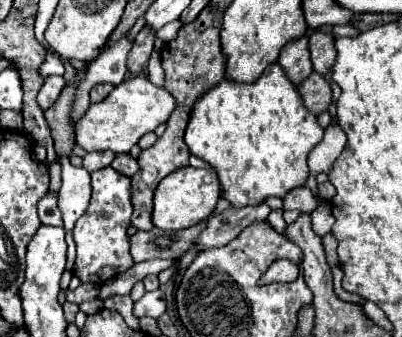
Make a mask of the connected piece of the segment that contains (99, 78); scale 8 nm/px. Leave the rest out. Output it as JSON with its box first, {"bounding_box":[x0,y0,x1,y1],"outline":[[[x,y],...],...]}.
{"bounding_box":[71,35,133,125],"outline":[[[123,35],[119,41],[111,43],[91,65],[87,65],[85,77],[81,79],[81,83],[77,85],[75,91],[75,101],[73,101],[73,109],[71,109],[71,123],[75,125],[83,113],[89,109],[89,91],[95,85],[101,83],[111,83],[111,85],[119,85],[125,79],[127,73],[127,55],[131,51],[133,39],[129,35]]]}

